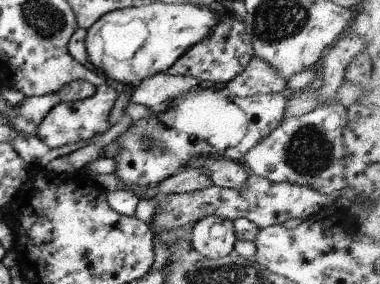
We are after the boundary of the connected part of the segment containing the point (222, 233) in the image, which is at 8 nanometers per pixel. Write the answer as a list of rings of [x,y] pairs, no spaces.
[[[216,215],[200,217],[189,227],[189,245],[194,253],[207,259],[226,256],[236,242],[232,221]]]

